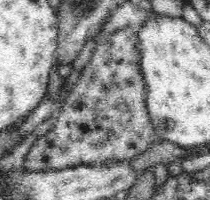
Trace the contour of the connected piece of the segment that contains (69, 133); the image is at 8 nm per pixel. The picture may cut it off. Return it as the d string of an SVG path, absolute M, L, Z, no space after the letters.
M128 26L108 34L103 44L96 45L90 61L82 69L80 79L68 93L63 107L56 114L57 123L51 131L44 133L30 147L30 152L24 159L23 167L26 170L57 171L82 165L98 166L104 163L130 162L144 153L154 141L162 140L156 136L147 110L147 87L136 46L139 42L138 26Z

